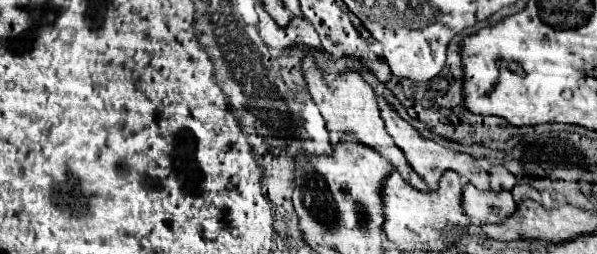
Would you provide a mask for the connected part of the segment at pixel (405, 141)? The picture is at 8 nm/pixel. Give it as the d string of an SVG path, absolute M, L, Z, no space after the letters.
M385 102L383 108L381 108L381 118L385 120L385 128L387 128L389 136L391 136L391 138L395 140L395 144L403 150L403 154L407 156L407 162L411 164L411 168L427 182L429 188L437 188L437 182L439 182L439 178L441 178L441 174L443 174L445 170L455 170L455 172L459 172L459 176L463 178L463 182L471 182L471 184L475 184L479 190L489 190L487 172L485 172L483 168L479 168L479 164L477 164L477 160L475 160L473 156L463 154L463 152L453 152L453 150L443 148L441 144L437 144L435 140L421 136L421 132L419 132L415 126L411 126L407 120L403 120L403 118L395 112L395 108L393 108L391 104L387 104L387 102Z

